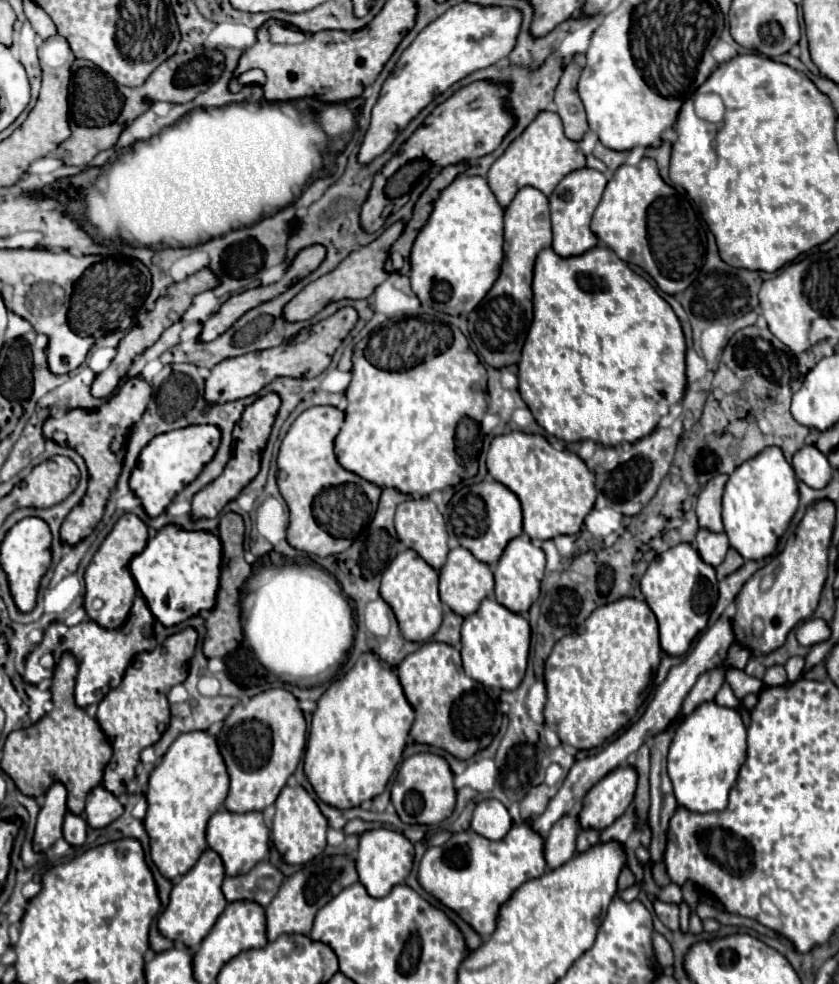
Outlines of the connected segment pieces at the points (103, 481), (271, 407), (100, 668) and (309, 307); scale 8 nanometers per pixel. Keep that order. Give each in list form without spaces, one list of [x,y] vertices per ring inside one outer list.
[[[130,377],[122,385],[122,389],[110,401],[106,401],[102,407],[90,409],[90,411],[72,409],[64,417],[60,417],[60,419],[50,417],[44,423],[44,435],[48,439],[58,429],[66,433],[66,437],[68,437],[66,445],[76,449],[84,457],[84,461],[88,465],[88,473],[90,473],[86,495],[68,513],[68,517],[66,517],[62,529],[60,529],[60,535],[62,535],[64,543],[70,543],[70,545],[80,543],[100,523],[100,519],[104,515],[106,501],[108,501],[108,497],[110,497],[110,493],[112,493],[112,489],[118,481],[118,475],[122,471],[122,459],[124,459],[124,453],[126,453],[126,441],[128,441],[128,435],[130,435],[130,429],[142,417],[150,399],[152,399],[152,385],[148,381],[144,381],[142,377]]]
[[[268,393],[264,397],[260,397],[258,401],[254,401],[250,407],[246,407],[246,411],[242,413],[240,421],[234,427],[234,439],[236,439],[236,447],[234,447],[234,455],[228,461],[226,469],[222,471],[222,475],[218,479],[214,479],[212,483],[208,483],[202,491],[198,491],[192,499],[192,519],[200,519],[200,517],[216,517],[226,503],[230,503],[232,499],[238,497],[238,493],[258,475],[260,471],[260,459],[262,459],[262,451],[266,447],[266,441],[270,437],[276,413],[280,409],[280,397],[278,393]]]
[[[136,593],[134,605],[120,629],[104,629],[94,621],[82,621],[74,627],[68,627],[60,621],[50,623],[50,627],[44,631],[44,639],[40,643],[42,649],[50,649],[50,655],[54,659],[60,659],[62,653],[70,651],[74,653],[74,657],[78,659],[80,671],[78,671],[78,679],[76,679],[76,705],[78,707],[88,707],[92,703],[100,703],[102,697],[106,697],[106,693],[114,687],[120,685],[126,667],[131,665],[132,660],[142,653],[142,651],[152,651],[156,641],[152,637],[152,625],[154,625],[154,615],[150,613],[146,599],[142,597],[142,593]]]
[[[396,221],[378,239],[374,239],[370,245],[362,247],[360,251],[350,253],[350,257],[346,257],[346,261],[342,261],[342,265],[338,265],[338,269],[334,269],[334,271],[322,275],[318,281],[312,281],[310,285],[306,285],[290,301],[290,305],[286,305],[286,321],[306,321],[306,319],[314,317],[320,309],[324,309],[332,301],[340,301],[340,299],[366,299],[366,297],[370,297],[372,291],[382,281],[388,279],[388,273],[384,269],[384,263],[388,259],[388,251],[392,247],[392,243],[404,231],[404,225],[406,225],[404,221]]]

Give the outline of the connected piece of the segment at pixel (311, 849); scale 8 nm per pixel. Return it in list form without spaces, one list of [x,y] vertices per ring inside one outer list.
[[[286,785],[280,791],[274,807],[276,807],[276,815],[272,819],[272,841],[282,861],[288,865],[304,865],[314,857],[318,857],[326,847],[328,823],[320,813],[316,801],[308,795],[308,791],[302,789],[300,785],[294,785],[294,787]]]

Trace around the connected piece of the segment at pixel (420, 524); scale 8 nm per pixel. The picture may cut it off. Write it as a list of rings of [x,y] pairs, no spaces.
[[[410,499],[398,505],[396,509],[396,533],[398,539],[408,547],[414,549],[430,567],[440,571],[448,557],[448,533],[442,513],[436,509],[436,505],[430,499]]]

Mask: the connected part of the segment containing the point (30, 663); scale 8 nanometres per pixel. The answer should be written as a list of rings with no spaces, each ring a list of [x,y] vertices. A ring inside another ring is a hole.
[[[36,647],[28,657],[26,657],[26,671],[24,671],[24,681],[28,683],[40,683],[42,679],[50,679],[54,669],[46,669],[40,665],[40,657],[42,657],[42,649]]]

